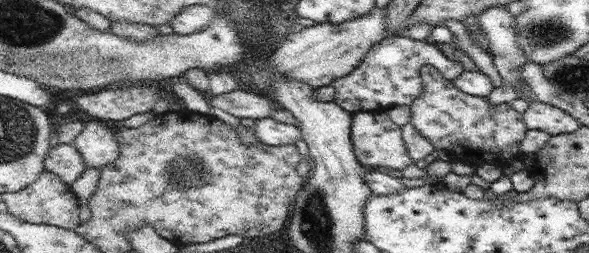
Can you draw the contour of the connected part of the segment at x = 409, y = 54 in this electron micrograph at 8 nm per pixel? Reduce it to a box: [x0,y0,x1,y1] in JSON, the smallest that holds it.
[331,35,465,115]

